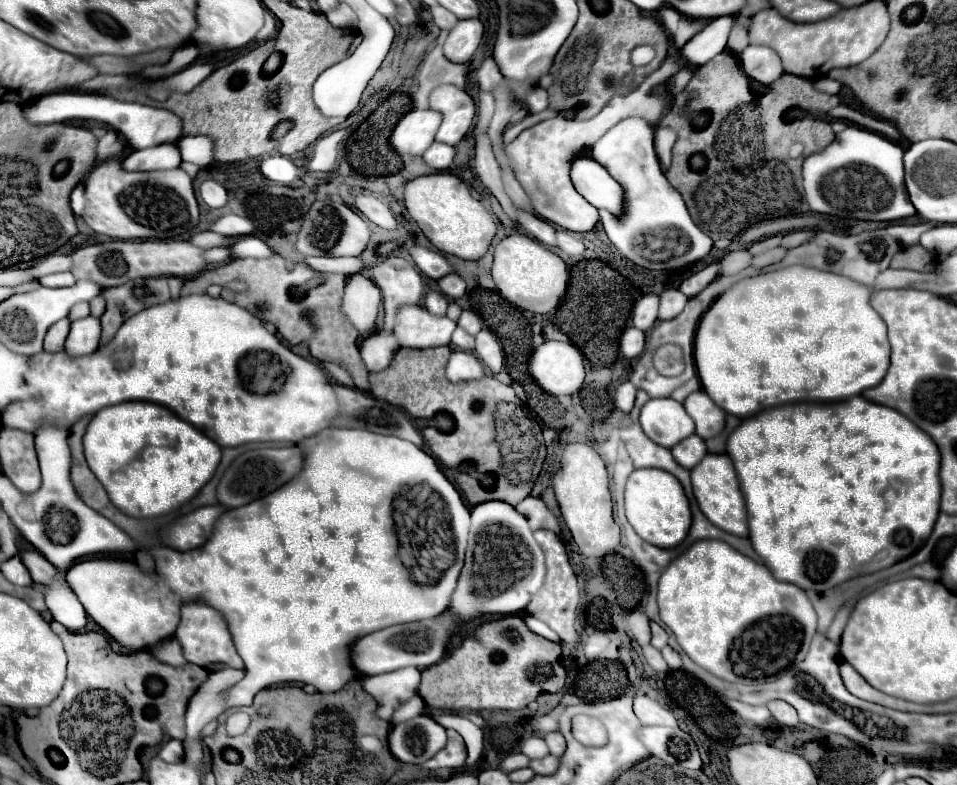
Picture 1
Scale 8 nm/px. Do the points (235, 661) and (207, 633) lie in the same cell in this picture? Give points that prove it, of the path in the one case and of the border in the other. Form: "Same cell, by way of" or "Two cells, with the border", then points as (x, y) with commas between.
Same cell, by way of (220, 645)

